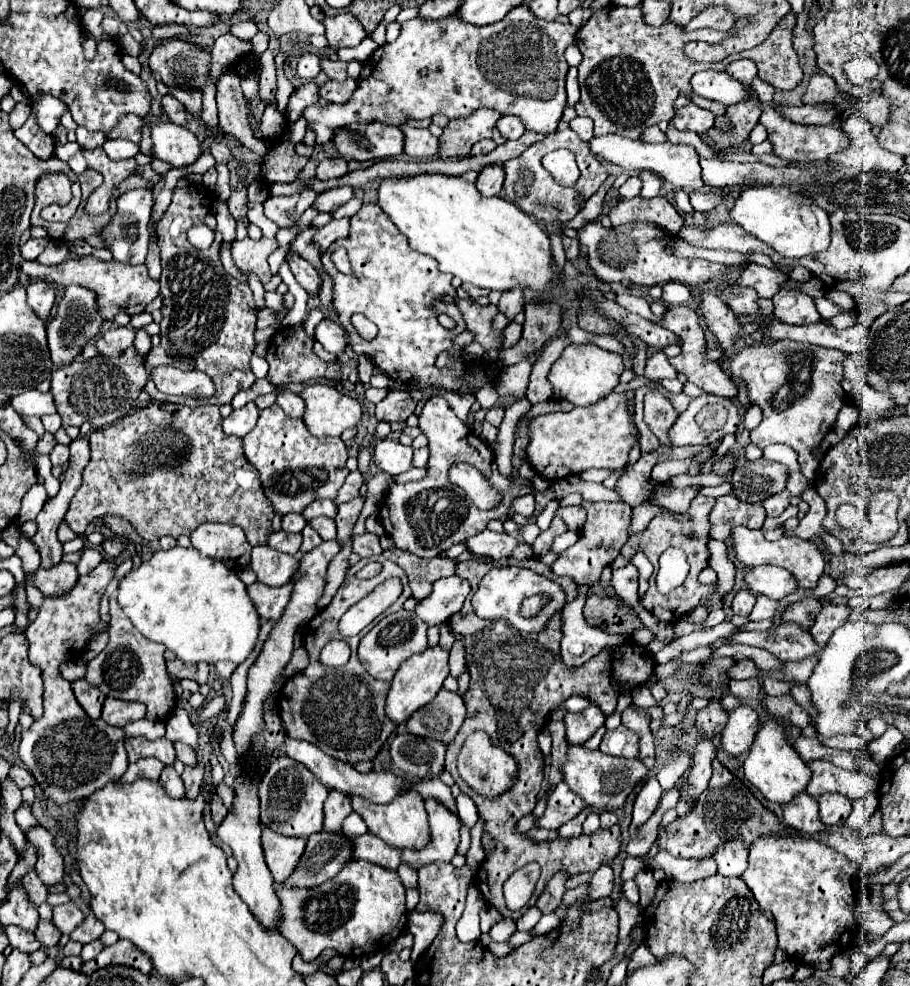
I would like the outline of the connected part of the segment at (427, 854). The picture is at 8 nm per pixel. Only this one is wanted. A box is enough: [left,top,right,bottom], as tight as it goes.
[401,800,461,868]

